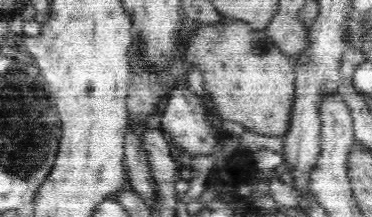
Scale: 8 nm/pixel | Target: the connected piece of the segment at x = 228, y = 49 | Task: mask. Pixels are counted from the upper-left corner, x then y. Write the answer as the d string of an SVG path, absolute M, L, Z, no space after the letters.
M243 21L199 27L187 48L190 63L200 67L204 91L221 120L241 123L261 136L281 136L291 130L297 103L296 72L289 57L277 51L266 29L253 29Z

